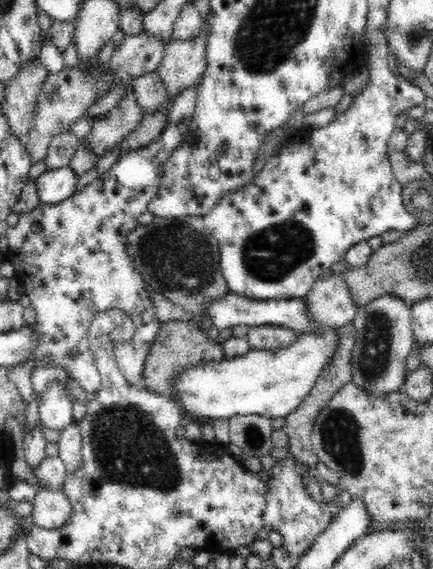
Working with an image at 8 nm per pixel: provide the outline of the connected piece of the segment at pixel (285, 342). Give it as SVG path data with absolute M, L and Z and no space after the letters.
M283 326L250 327L246 334L252 349L273 350L289 346L296 341L297 333Z

